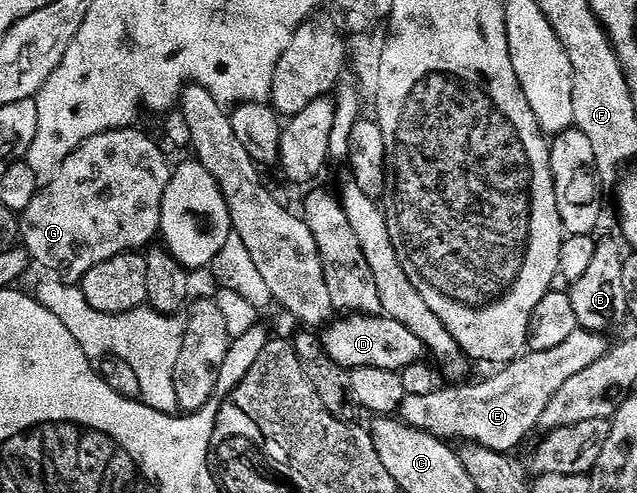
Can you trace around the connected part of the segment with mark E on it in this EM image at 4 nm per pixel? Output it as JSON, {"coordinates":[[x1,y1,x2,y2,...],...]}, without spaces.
{"coordinates":[[577,328,572,335,559,344,559,347,538,353,526,352,517,360,510,361,504,367,493,371,493,374,486,381,477,381,474,385,449,383,431,391,431,395,406,397,399,410,400,420,427,435,439,437,446,443,456,442,455,439,458,437,458,442,461,443,482,445,483,447,491,447,491,451,512,454,513,449,519,448,524,443,525,437,531,436,533,429,538,428,540,415,546,410,547,403,558,394,559,387,562,387,567,379,578,375,579,371,584,371,591,364,603,359,605,353,611,348,609,339,604,333,593,333,590,330]]}

